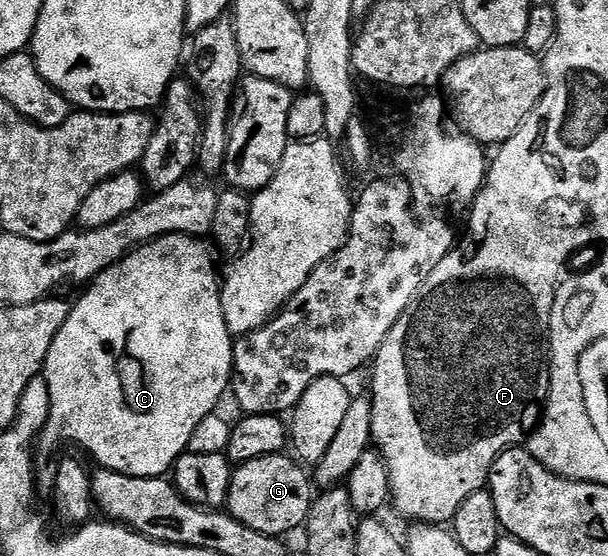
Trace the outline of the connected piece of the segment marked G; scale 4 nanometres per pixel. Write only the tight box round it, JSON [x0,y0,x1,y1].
[226,453,313,538]

